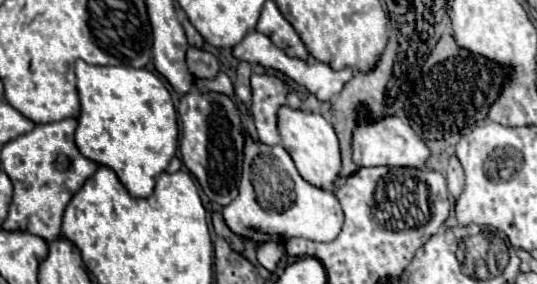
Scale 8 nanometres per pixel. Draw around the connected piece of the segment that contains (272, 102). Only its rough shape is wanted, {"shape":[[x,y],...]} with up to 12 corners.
{"shape":[[252,74],[258,138],[280,144],[278,108],[294,92],[270,74]]}

